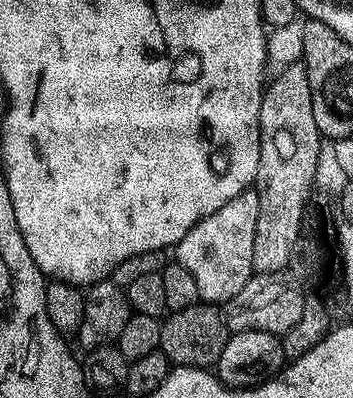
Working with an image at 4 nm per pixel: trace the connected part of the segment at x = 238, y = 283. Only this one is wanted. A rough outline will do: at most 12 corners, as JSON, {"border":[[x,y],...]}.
{"border":[[250,187],[175,246],[202,302],[254,277],[259,195]]}

